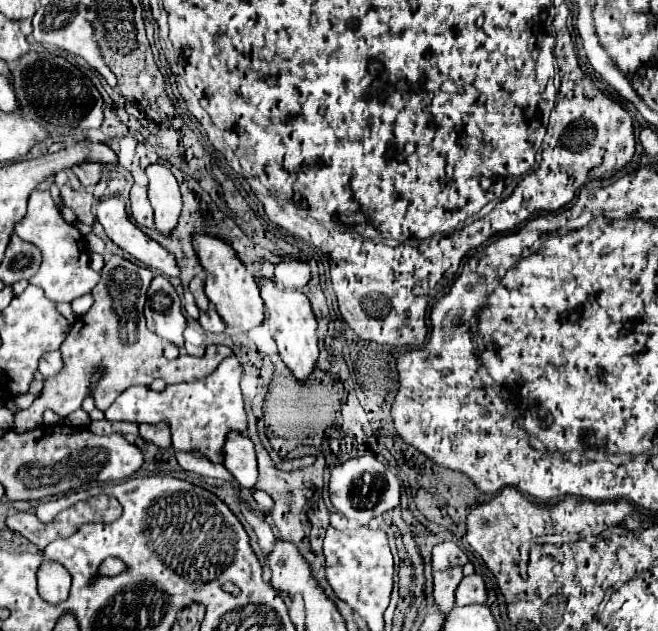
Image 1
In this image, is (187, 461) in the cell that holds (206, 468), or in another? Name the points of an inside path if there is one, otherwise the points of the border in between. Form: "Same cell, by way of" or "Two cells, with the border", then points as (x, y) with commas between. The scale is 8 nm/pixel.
Same cell, by way of (196, 465)

